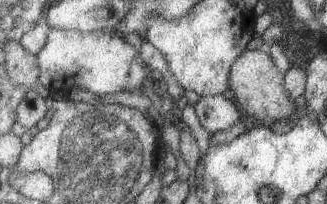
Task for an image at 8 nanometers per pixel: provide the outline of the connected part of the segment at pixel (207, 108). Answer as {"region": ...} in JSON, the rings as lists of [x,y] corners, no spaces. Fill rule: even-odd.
{"region":[[[222,95],[202,96],[193,107],[200,125],[209,134],[225,130],[233,124],[241,124],[235,104]]]}

